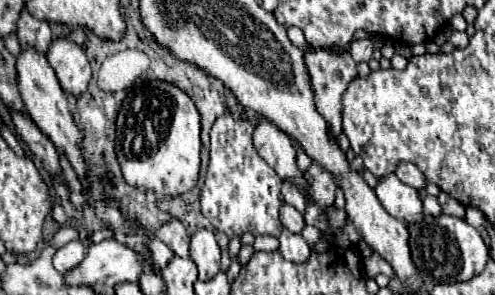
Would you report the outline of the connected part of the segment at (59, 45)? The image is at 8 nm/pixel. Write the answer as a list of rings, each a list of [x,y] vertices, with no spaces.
[[[60,37],[50,45],[46,59],[50,67],[56,71],[64,93],[78,99],[86,91],[88,81],[92,77],[90,63],[84,49],[68,41],[66,37]]]

